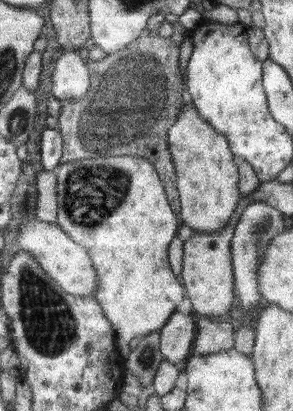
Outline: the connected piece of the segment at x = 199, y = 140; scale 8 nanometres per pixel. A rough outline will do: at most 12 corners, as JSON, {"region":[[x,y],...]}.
{"region":[[186,100],[168,129],[179,218],[217,232],[240,199],[226,138]]}

